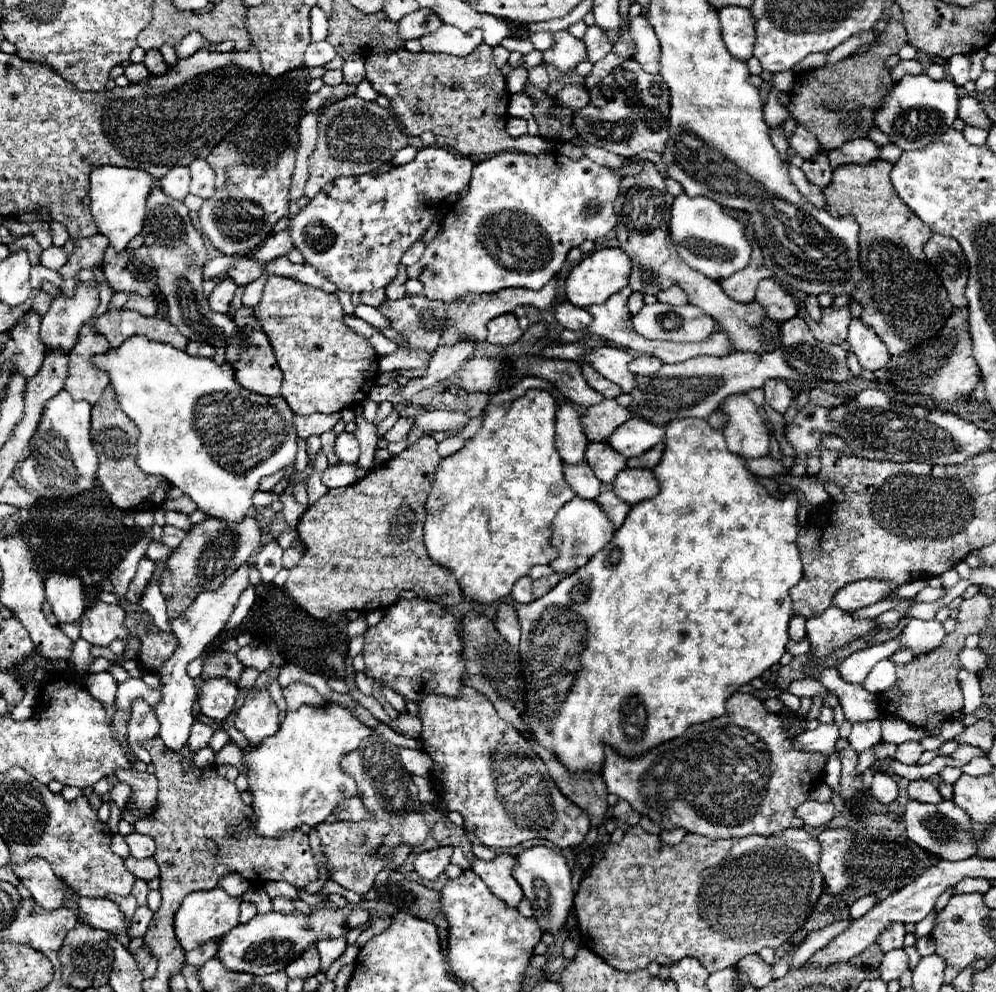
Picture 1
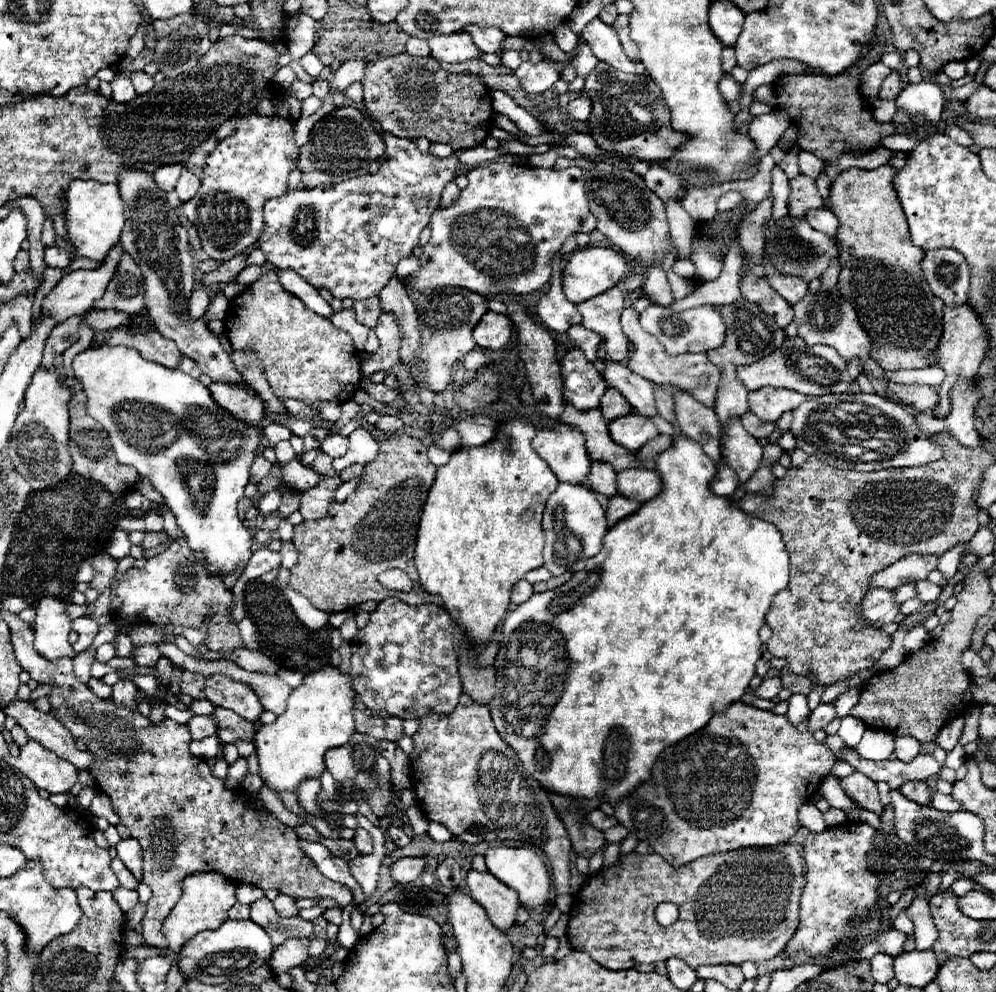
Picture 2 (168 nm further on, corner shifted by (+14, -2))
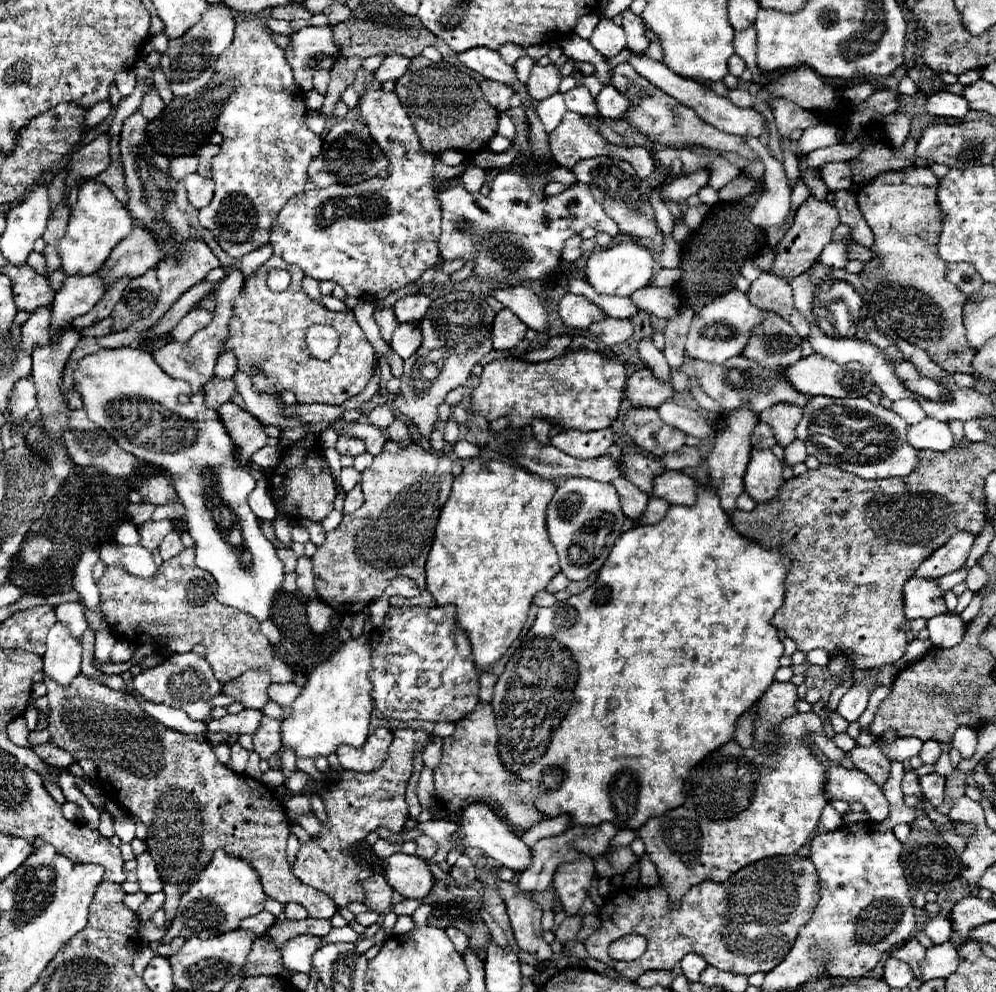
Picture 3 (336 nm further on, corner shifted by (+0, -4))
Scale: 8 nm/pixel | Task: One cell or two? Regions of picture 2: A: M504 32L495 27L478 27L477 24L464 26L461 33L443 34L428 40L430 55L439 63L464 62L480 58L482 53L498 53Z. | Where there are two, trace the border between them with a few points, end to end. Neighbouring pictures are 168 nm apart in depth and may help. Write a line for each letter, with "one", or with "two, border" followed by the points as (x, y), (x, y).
A: two, border (464, 31), (470, 35), (472, 42), (482, 52)

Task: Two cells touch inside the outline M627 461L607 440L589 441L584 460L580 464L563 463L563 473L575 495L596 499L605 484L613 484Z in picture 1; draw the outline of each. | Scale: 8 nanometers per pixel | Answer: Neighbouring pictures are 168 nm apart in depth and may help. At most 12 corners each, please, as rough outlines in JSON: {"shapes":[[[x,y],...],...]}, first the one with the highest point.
{"shapes":[[[607,440],[589,441],[584,460],[604,485],[628,461]],[[586,460],[563,463],[575,495],[596,499],[603,482]]]}

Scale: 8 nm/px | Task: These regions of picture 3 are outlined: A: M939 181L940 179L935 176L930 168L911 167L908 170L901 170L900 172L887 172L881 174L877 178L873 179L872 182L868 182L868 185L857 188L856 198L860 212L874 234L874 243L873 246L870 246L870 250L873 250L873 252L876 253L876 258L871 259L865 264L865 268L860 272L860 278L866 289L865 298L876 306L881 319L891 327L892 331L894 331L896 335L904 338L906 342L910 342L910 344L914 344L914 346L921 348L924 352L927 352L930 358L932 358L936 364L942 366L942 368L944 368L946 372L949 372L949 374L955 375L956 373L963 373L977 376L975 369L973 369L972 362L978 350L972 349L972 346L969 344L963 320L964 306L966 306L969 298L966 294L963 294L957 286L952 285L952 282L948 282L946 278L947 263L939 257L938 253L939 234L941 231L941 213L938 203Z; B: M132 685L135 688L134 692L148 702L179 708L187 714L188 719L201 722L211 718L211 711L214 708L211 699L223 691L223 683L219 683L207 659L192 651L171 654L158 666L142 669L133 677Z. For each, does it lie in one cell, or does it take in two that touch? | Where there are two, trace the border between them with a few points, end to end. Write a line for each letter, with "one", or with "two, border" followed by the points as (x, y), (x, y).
A: one
B: one

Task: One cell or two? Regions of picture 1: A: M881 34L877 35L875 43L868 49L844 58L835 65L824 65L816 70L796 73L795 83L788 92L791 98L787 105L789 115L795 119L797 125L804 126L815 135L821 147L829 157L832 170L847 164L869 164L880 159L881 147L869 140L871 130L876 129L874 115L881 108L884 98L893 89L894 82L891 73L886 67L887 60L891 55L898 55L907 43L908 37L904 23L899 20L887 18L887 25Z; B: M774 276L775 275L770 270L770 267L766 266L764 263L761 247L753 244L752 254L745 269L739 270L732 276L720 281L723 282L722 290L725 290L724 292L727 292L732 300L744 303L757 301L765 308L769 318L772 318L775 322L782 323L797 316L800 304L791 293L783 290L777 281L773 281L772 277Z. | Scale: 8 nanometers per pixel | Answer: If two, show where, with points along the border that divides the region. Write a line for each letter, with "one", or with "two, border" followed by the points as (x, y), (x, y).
A: two, border (867, 137), (855, 137), (845, 141), (838, 147), (826, 151)
B: two, border (771, 279), (763, 278), (757, 284), (755, 300)

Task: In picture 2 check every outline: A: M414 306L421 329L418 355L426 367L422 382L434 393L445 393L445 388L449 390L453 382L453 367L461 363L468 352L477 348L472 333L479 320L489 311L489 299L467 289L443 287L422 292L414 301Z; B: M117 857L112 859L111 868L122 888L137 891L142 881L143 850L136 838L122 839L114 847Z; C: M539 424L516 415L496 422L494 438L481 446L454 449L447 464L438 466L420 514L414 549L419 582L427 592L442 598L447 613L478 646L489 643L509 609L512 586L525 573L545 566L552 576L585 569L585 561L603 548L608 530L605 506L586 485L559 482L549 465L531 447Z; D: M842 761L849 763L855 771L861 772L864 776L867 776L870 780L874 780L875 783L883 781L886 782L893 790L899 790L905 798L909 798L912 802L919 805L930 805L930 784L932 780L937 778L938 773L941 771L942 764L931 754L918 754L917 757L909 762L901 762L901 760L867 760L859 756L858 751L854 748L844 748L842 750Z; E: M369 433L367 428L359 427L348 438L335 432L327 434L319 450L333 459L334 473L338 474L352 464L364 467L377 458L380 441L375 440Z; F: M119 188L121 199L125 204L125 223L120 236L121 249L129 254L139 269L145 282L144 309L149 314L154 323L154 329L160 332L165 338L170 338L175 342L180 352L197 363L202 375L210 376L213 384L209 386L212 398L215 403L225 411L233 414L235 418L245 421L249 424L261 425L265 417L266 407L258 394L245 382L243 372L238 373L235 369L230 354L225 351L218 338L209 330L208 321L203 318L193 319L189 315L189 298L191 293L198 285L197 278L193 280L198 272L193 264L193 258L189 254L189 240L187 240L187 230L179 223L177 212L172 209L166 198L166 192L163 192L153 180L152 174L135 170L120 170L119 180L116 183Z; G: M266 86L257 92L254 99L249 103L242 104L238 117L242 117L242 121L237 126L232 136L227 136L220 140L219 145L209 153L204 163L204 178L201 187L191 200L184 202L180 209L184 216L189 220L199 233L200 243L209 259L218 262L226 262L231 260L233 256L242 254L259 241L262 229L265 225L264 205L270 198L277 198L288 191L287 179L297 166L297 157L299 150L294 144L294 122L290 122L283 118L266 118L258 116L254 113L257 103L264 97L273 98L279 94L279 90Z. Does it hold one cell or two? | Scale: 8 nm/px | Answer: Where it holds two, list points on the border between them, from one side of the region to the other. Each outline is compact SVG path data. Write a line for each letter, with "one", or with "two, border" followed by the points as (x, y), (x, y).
A: one
B: two, border (117, 856), (127, 869), (139, 881)
C: two, border (560, 482), (546, 499), (541, 516), (544, 538), (541, 554), (544, 565)
D: two, border (928, 782), (925, 780), (909, 780), (905, 781), (899, 789)
E: two, border (348, 438), (345, 454), (333, 459)
F: two, border (239, 373), (240, 376), (231, 382), (227, 380), (213, 381)
G: one

